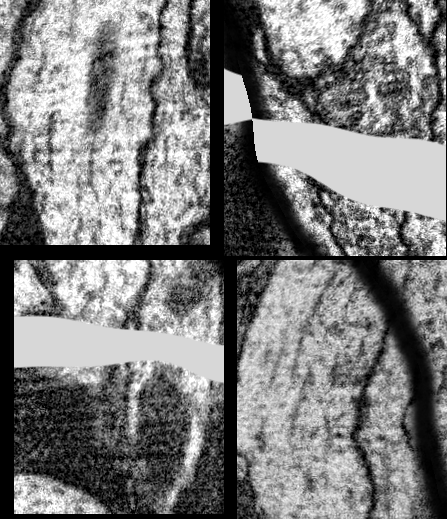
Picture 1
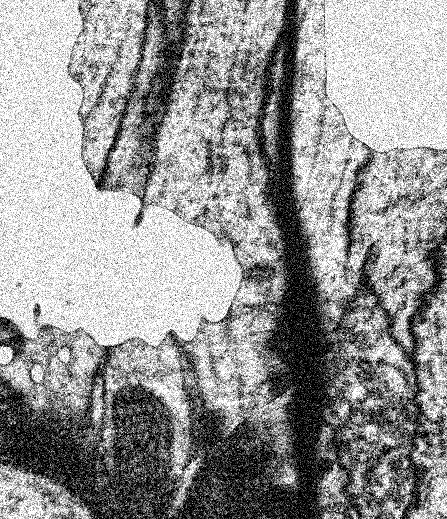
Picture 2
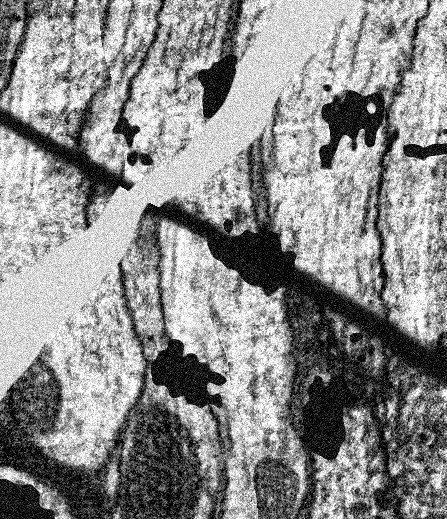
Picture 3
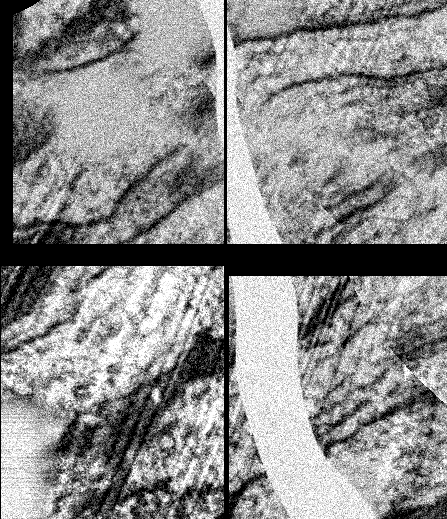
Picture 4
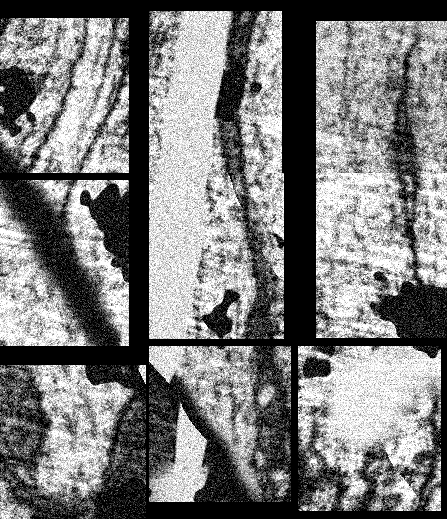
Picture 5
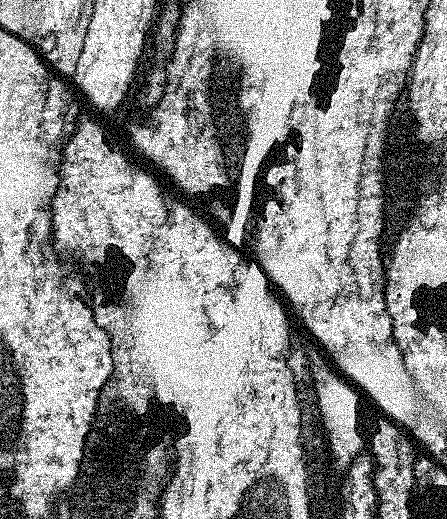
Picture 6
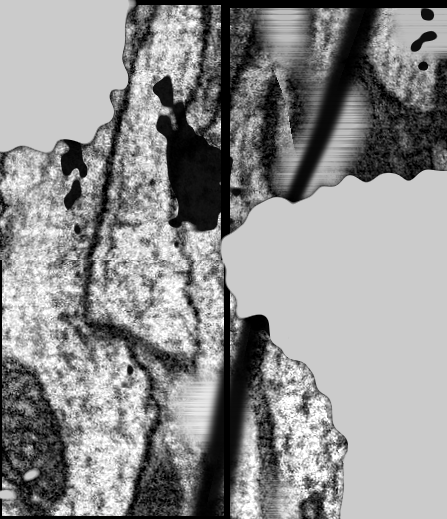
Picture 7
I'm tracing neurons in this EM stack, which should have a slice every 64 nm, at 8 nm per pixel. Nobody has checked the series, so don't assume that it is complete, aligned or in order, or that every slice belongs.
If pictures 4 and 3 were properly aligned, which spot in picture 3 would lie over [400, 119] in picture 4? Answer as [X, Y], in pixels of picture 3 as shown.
[185, 57]

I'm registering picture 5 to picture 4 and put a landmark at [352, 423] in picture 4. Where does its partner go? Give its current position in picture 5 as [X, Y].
[405, 241]

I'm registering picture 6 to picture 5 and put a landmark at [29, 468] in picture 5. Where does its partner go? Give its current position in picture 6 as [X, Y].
[8, 435]

